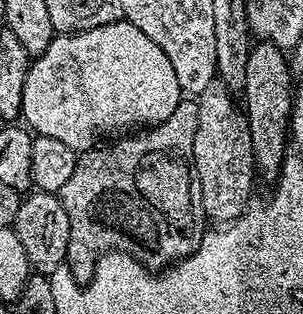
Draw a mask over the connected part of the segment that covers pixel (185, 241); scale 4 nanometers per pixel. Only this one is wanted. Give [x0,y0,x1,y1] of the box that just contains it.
[59,99,207,287]

